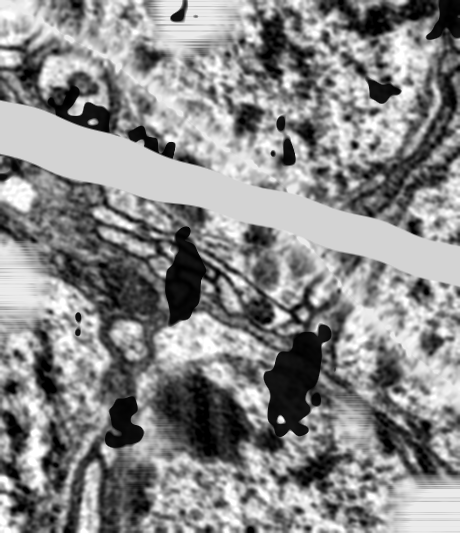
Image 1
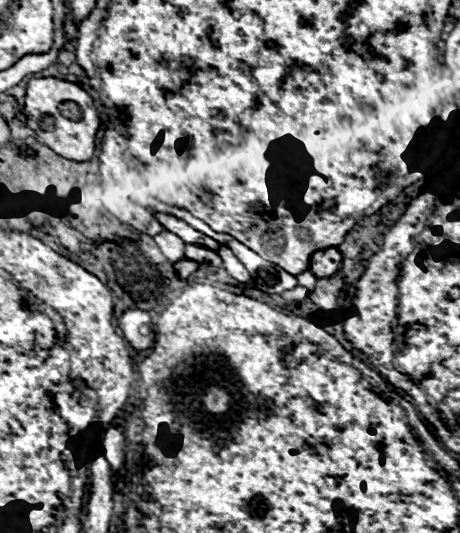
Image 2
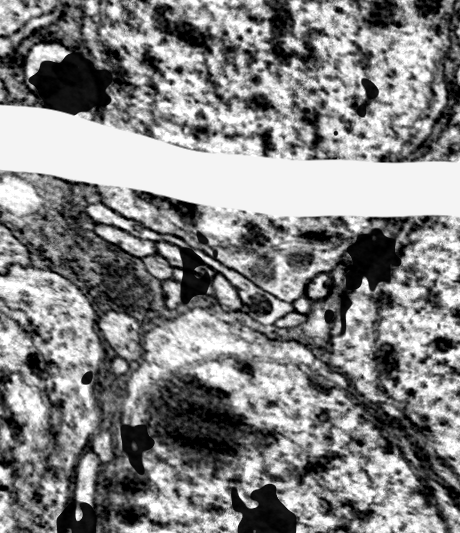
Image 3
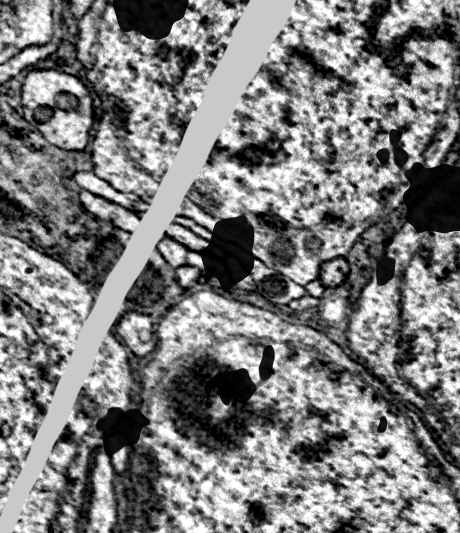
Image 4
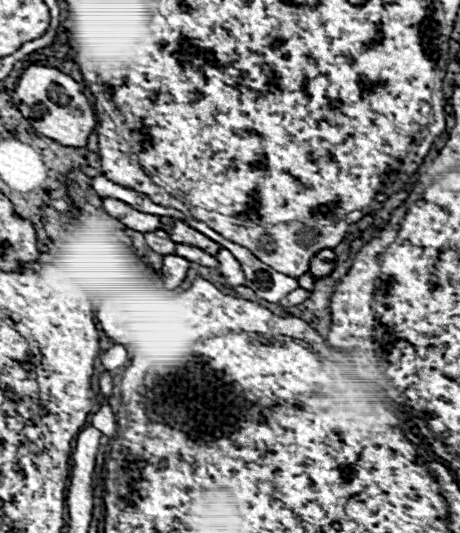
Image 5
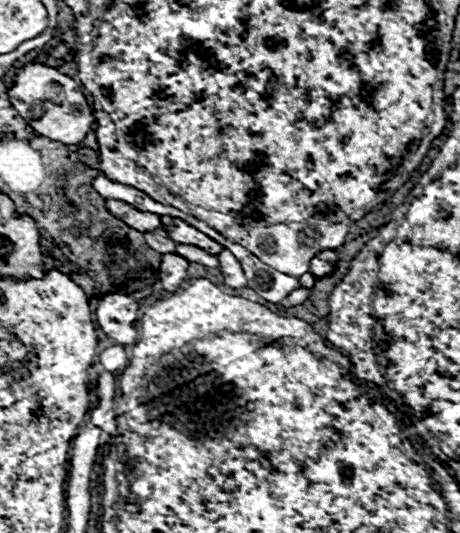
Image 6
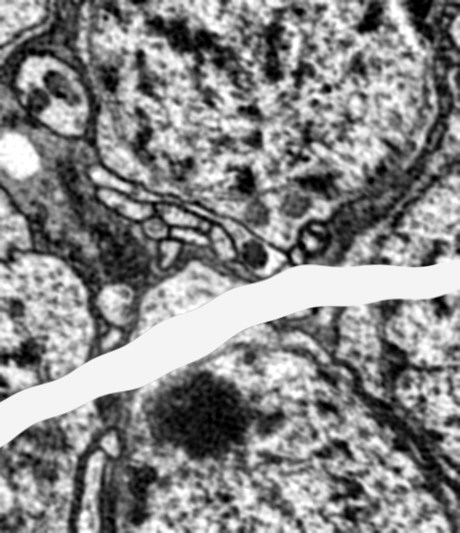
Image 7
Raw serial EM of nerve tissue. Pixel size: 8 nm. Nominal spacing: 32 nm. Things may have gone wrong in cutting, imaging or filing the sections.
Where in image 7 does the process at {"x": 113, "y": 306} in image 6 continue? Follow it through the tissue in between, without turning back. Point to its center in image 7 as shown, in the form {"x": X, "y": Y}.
{"x": 115, "y": 300}

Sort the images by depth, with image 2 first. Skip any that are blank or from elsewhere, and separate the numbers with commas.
2, 4, 1, 3, 7, 5, 6

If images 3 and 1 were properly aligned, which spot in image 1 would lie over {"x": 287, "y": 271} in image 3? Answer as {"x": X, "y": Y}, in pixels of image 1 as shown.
{"x": 290, "y": 274}

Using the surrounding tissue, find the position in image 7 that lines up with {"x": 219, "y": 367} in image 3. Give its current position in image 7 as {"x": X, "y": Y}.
{"x": 226, "y": 360}

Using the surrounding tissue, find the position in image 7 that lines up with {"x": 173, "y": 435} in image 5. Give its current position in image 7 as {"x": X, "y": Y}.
{"x": 178, "y": 451}

